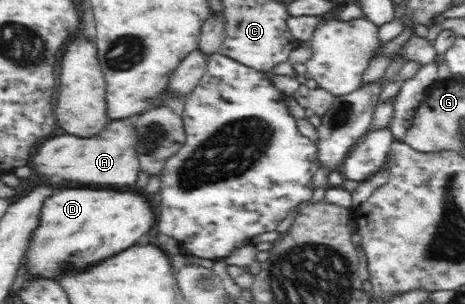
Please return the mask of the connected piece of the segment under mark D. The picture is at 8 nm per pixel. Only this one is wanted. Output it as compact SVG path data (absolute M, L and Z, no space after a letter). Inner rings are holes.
M65 187L44 201L40 227L34 231L34 245L30 247L28 265L32 275L56 277L62 268L83 268L98 263L122 249L140 241L156 223L156 214L145 191L135 187L106 188Z

